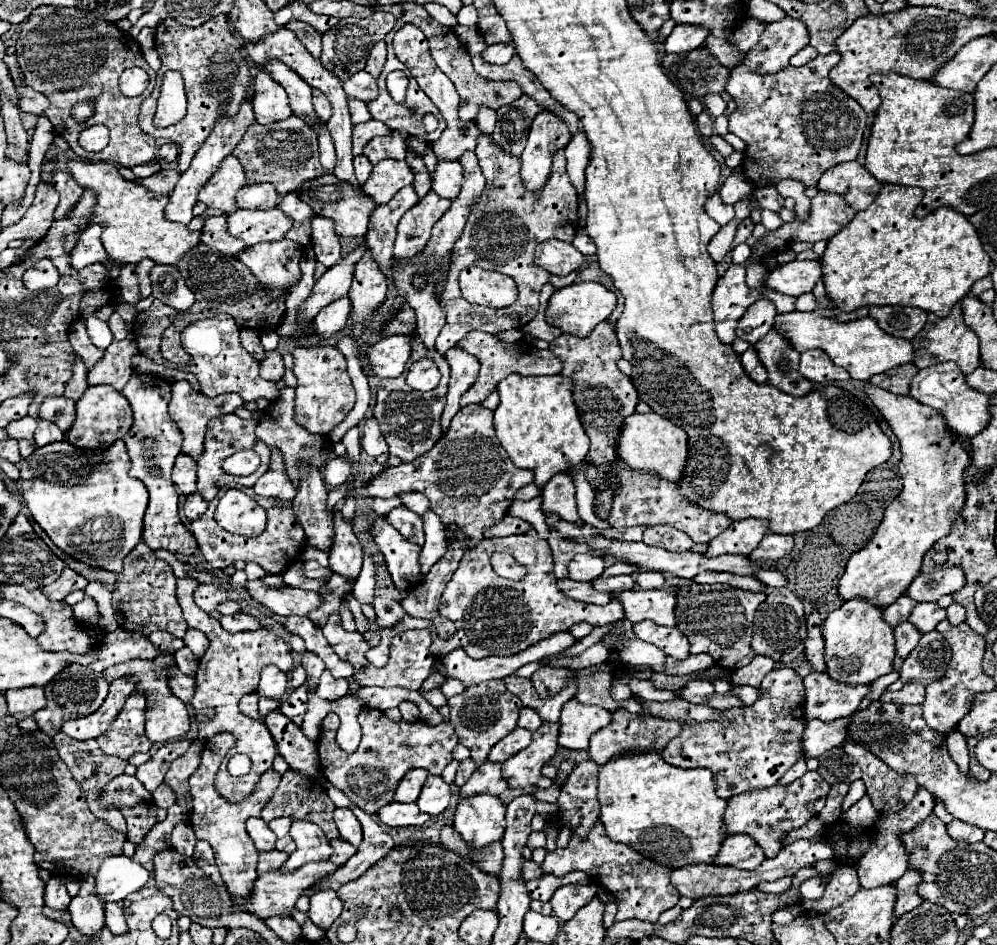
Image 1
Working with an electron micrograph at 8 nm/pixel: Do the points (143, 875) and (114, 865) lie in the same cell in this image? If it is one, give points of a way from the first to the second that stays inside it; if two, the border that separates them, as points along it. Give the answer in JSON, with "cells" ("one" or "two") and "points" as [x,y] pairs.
{"cells":"one","points":[[128,875]]}

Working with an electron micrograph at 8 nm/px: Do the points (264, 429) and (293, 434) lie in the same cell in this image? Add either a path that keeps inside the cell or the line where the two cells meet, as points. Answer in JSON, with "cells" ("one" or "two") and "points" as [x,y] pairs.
{"cells":"one","points":[[278,435]]}

